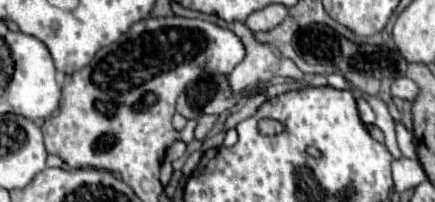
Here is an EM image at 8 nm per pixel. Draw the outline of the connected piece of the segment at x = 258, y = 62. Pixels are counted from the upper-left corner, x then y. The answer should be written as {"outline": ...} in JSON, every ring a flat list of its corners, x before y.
{"outline":[[212,18,215,23,223,27,227,27,227,29,231,29,231,31,235,31,235,35,239,35,241,39,243,39,243,45,245,45,245,49,247,49,247,55,245,55,245,59,233,69,233,73,229,75,229,81,231,81,231,89,235,91,235,93,241,93,241,91,245,91,247,87,251,87,251,85,257,85,257,83,263,83,263,81,271,81,273,77,289,77,289,79,297,79,297,81,303,81,303,83,309,83,309,85,317,85,317,87,321,87,321,85,327,85,327,77,325,75,305,75,303,71,299,71,299,67,291,61,291,59,287,59,287,57,279,57,275,51,273,51,273,47,271,45,267,45,267,43,259,43,255,37,253,37,253,33,241,23,241,21,233,21,233,23,222,23,222,21,218,18]]}

